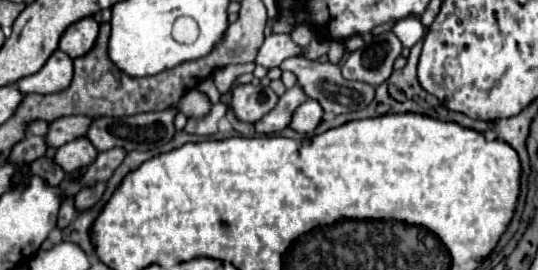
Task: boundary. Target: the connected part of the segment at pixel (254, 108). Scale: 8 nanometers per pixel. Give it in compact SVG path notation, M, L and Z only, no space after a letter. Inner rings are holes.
M249 83L249 85L239 85L233 91L231 107L241 121L255 123L263 115L267 115L277 105L277 101L279 101L279 97L275 95L275 91L271 87L261 87L261 85Z

